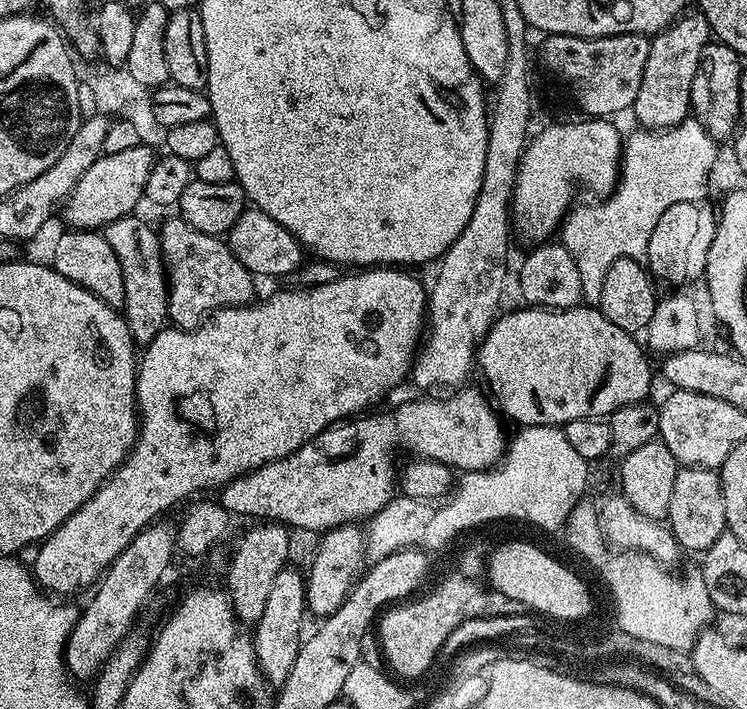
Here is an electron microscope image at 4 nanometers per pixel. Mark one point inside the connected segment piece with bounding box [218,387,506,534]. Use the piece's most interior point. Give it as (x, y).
(302, 490)

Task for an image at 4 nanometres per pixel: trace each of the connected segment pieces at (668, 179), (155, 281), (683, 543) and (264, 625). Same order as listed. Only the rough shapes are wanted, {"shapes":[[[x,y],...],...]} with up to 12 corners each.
{"shapes":[[[699,120],[636,130],[618,183],[559,239],[599,305],[618,259],[643,261],[658,218],[700,202],[716,141]],[[140,214],[102,230],[122,266],[122,315],[146,346],[169,323],[168,274]],[[681,467],[666,523],[702,554],[728,526],[719,471]],[[274,577],[252,632],[260,672],[286,682],[305,635],[306,578]]]}

